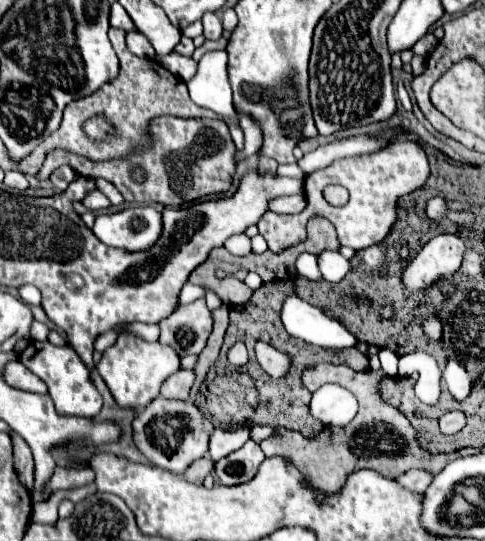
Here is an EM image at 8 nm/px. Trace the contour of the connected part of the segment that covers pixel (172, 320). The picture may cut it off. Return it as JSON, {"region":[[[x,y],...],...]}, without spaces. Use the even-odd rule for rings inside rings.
{"region":[[[200,298],[192,304],[178,306],[168,318],[160,320],[160,338],[158,342],[170,346],[178,356],[200,354],[206,346],[206,338],[212,328],[210,310]]]}

